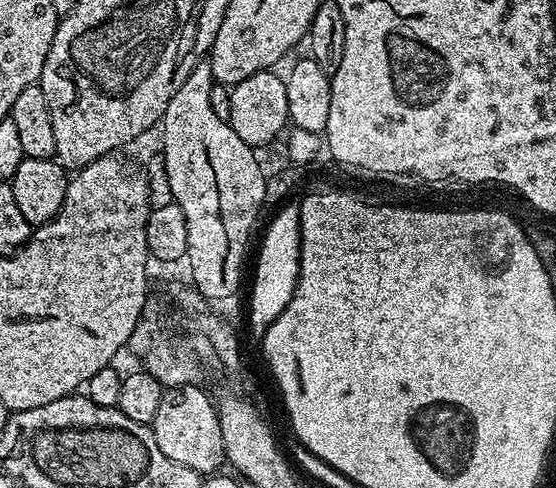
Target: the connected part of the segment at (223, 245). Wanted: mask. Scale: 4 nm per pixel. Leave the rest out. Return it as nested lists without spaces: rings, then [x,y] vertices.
[[[209,61],[199,62],[196,68],[180,84],[176,96],[168,100],[168,108],[160,123],[162,130],[162,166],[166,169],[166,186],[170,189],[169,197],[184,212],[188,220],[188,248],[185,261],[190,262],[190,274],[194,277],[193,285],[203,299],[230,298],[242,282],[242,261],[246,258],[246,245],[250,242],[250,233],[254,230],[254,221],[258,213],[264,210],[264,188],[267,175],[262,174],[255,147],[244,144],[240,136],[230,127],[229,122],[220,120],[212,112],[212,88],[216,85]]]

